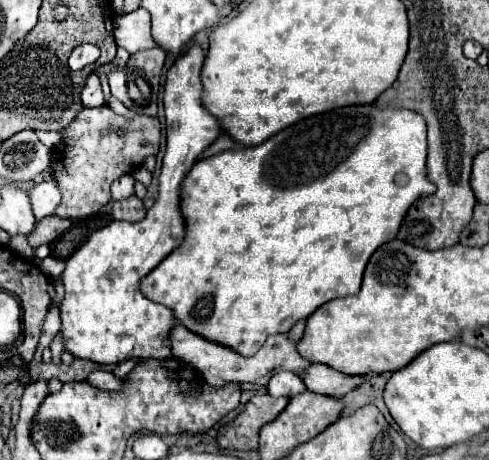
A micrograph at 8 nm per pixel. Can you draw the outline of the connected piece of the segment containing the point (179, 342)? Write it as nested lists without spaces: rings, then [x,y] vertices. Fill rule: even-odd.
[[[175,324],[175,330],[171,332],[171,350],[177,358],[181,358],[183,362],[191,364],[195,370],[199,370],[203,374],[203,378],[211,384],[211,386],[223,386],[229,382],[251,382],[251,384],[261,384],[265,386],[271,376],[283,368],[291,370],[291,372],[303,372],[311,366],[309,360],[305,360],[299,352],[297,352],[297,344],[299,340],[289,340],[289,334],[273,334],[267,338],[267,342],[263,344],[263,348],[259,350],[259,354],[255,356],[241,356],[239,352],[235,352],[229,346],[223,344],[215,344],[195,332],[191,332],[189,328],[185,328],[183,324]]]

